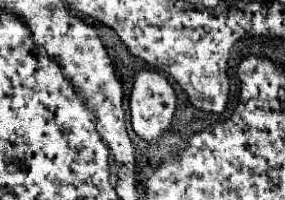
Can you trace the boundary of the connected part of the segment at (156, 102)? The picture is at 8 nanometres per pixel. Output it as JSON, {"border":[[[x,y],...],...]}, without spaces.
{"border":[[[140,70],[134,76],[130,94],[132,130],[146,142],[158,142],[170,128],[176,110],[176,94],[168,80],[150,70]]]}

